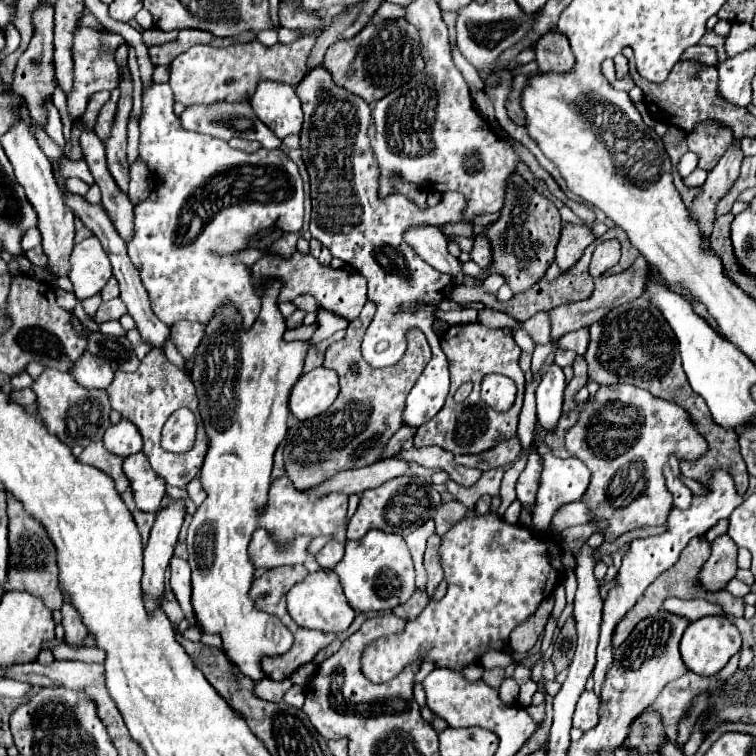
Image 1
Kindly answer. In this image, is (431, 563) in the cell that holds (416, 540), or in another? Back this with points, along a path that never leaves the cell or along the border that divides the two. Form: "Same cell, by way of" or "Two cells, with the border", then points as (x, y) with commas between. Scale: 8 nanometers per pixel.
Two cells, with the border (425, 590), (425, 586), (427, 583), (427, 571), (425, 570), (423, 564), (423, 558), (425, 555), (427, 540), (433, 534), (435, 534)

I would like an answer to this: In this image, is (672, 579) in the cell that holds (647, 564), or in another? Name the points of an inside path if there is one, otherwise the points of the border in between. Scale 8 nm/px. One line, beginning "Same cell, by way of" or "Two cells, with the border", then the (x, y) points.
Two cells, with the border (636, 604), (647, 591), (647, 588), (664, 571), (667, 571), (672, 565), (676, 564), (680, 553), (689, 543)

